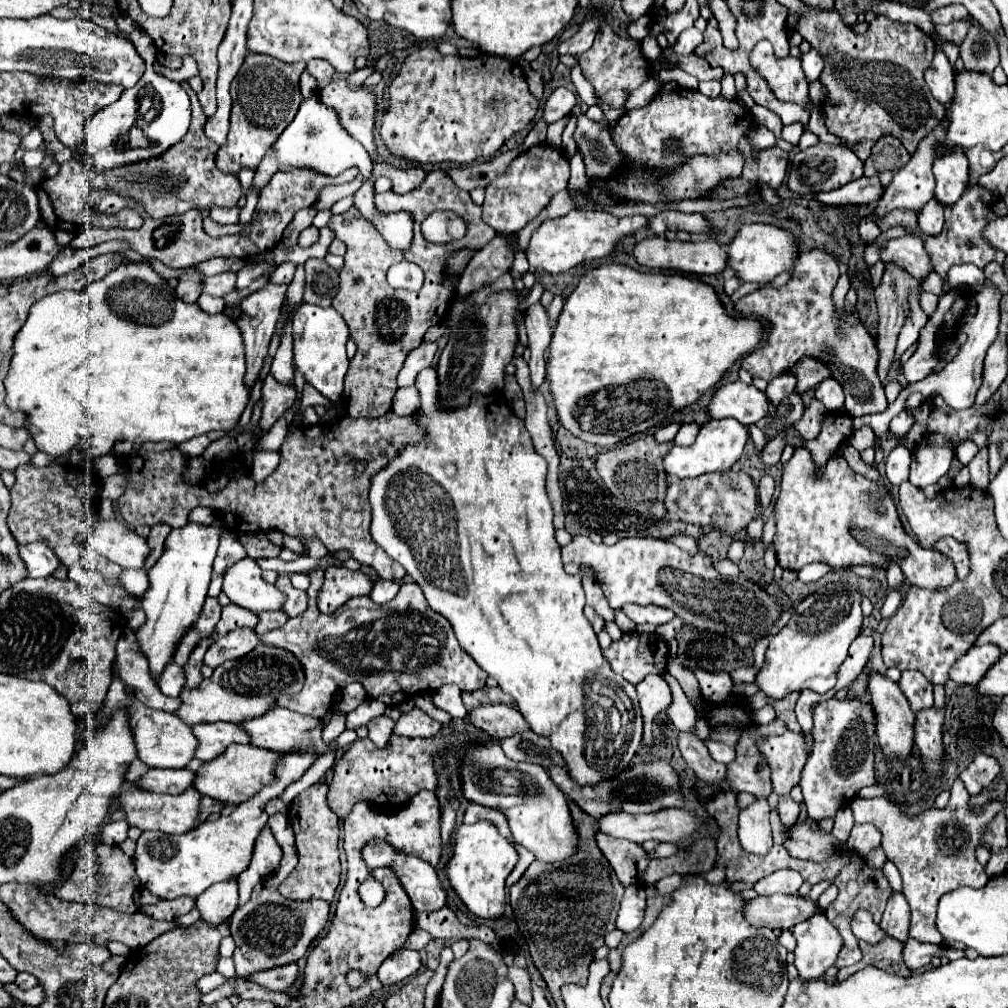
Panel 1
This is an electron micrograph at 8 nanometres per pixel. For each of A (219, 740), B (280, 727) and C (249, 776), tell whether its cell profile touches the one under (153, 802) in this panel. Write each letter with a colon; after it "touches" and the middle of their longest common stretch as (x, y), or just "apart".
A: apart
B: apart
C: touches (196, 790)

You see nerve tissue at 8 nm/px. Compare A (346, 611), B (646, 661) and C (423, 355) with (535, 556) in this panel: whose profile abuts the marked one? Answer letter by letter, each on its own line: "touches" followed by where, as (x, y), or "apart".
A: touches (451, 626)
B: touches (613, 670)
C: touches (419, 372)

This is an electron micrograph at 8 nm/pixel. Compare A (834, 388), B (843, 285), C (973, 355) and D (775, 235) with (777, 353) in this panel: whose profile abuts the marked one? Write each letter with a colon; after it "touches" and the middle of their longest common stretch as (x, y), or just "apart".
A: touches (841, 388)
B: touches (832, 294)
C: touches (871, 414)
D: touches (796, 258)

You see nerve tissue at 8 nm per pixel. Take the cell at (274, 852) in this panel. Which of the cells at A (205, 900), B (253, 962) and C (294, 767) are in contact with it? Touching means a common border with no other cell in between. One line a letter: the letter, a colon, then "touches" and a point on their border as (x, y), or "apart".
A: touches (238, 891)
B: touches (272, 872)
C: touches (252, 852)

